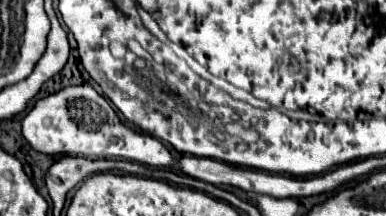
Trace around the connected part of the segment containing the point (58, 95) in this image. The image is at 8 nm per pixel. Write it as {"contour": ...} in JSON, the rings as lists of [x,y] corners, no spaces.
{"contour":[[[90,85],[64,87],[34,103],[22,119],[22,135],[32,149],[48,155],[76,155],[76,157],[116,157],[130,159],[152,167],[170,167],[174,157],[152,135],[126,127],[110,103],[98,95]]]}

